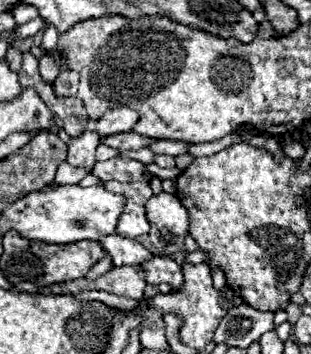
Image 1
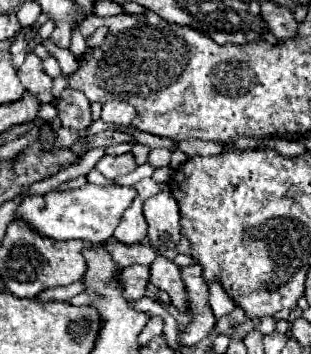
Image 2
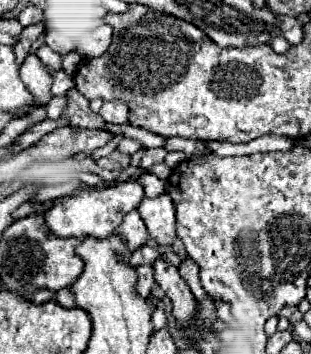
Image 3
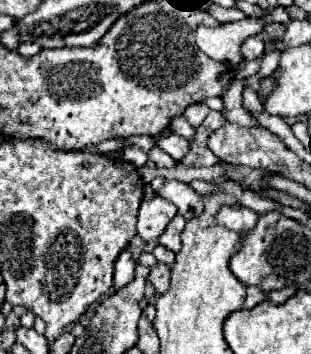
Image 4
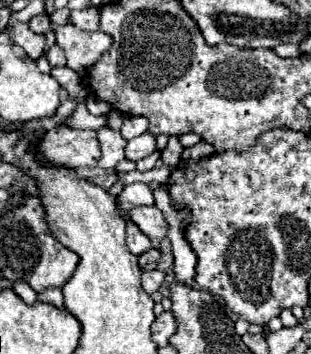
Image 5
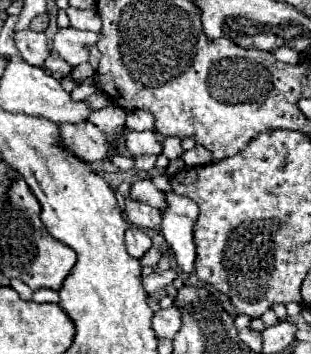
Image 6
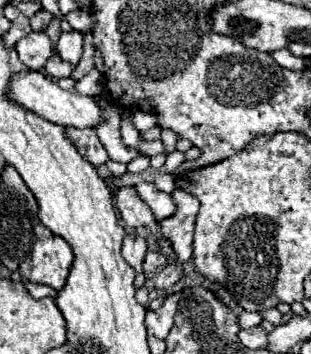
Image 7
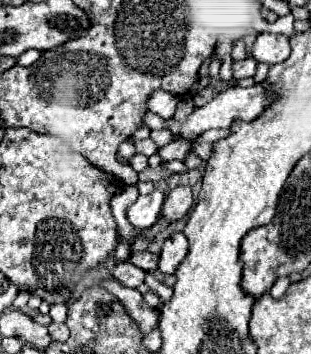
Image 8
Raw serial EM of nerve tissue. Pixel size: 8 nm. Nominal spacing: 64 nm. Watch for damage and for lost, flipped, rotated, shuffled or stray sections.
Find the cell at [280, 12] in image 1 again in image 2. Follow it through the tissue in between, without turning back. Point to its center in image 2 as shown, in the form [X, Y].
[280, 20]

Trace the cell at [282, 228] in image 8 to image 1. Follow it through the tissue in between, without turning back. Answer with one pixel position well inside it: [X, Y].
[30, 265]

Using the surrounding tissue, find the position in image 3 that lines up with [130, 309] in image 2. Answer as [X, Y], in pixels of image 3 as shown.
[130, 309]

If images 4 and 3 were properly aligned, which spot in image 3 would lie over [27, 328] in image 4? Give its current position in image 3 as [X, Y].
[283, 328]

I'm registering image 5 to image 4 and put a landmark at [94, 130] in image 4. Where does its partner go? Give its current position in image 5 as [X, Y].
[215, 126]

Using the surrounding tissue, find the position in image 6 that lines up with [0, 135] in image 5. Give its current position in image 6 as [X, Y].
[3, 132]

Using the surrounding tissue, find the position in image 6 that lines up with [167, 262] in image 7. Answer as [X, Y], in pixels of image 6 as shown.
[171, 262]

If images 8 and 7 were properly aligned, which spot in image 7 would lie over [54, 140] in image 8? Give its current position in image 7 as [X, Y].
[257, 143]

